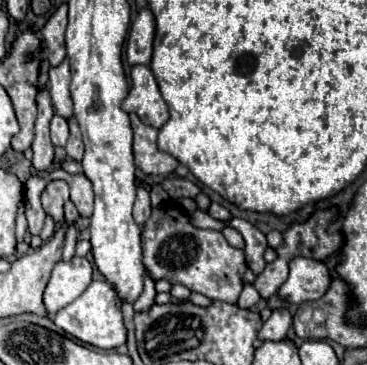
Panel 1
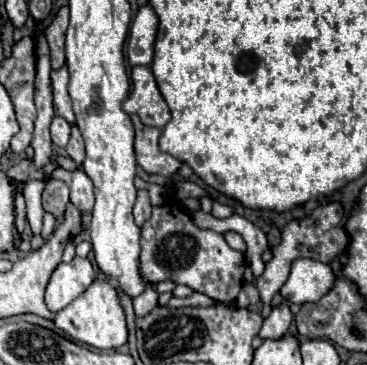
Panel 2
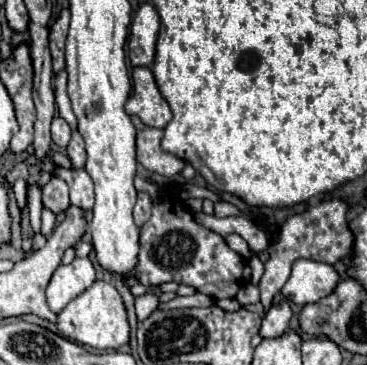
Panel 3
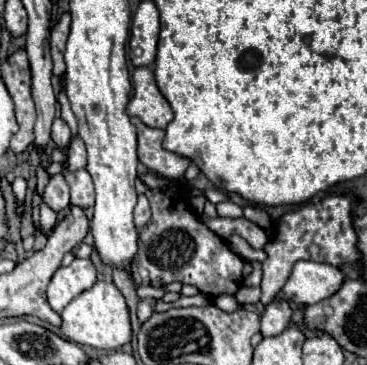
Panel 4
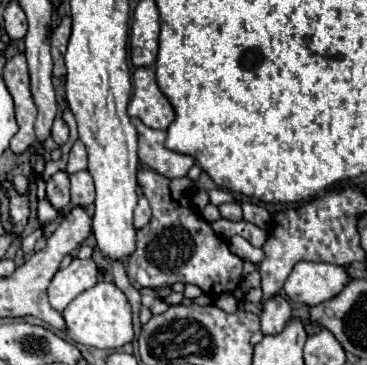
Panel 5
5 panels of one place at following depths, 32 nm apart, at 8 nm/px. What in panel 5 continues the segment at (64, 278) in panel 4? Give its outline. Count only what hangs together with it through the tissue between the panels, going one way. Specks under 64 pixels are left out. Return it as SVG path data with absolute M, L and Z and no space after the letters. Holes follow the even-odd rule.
M74 258L68 268L60 268L50 286L48 286L48 298L50 306L58 312L62 312L78 294L92 288L98 282L98 270L96 264L88 260Z

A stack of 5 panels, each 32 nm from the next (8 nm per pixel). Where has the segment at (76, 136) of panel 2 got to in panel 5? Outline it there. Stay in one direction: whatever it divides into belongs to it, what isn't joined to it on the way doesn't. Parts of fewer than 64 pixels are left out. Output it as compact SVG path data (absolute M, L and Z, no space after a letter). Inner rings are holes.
M80 140L74 142L72 150L70 150L70 158L68 158L68 166L66 166L66 172L78 172L78 170L84 170L88 166L88 160L86 160L86 148Z

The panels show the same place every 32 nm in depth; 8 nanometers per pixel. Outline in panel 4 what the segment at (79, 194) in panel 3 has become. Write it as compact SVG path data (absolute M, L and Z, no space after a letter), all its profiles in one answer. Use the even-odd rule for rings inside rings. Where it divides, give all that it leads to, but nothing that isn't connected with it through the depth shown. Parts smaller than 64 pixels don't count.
M64 168L62 176L70 186L70 204L80 206L84 210L94 206L94 182L86 170L70 172L68 168Z

